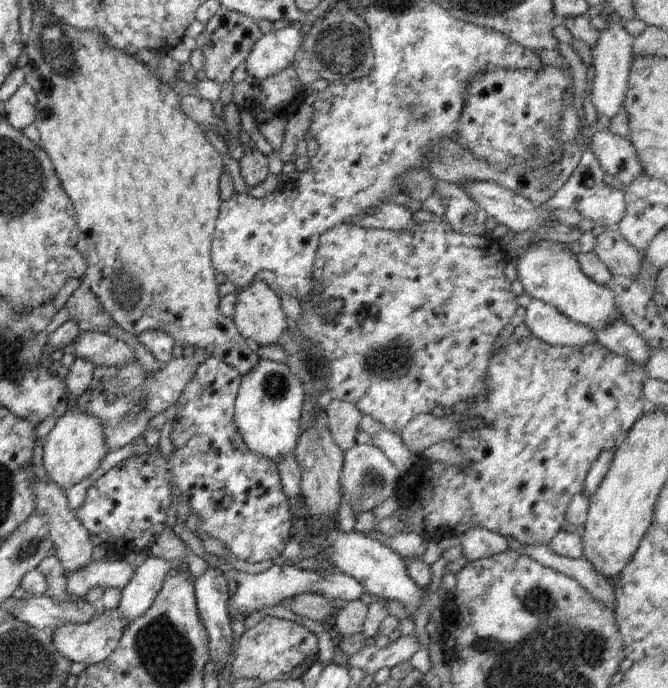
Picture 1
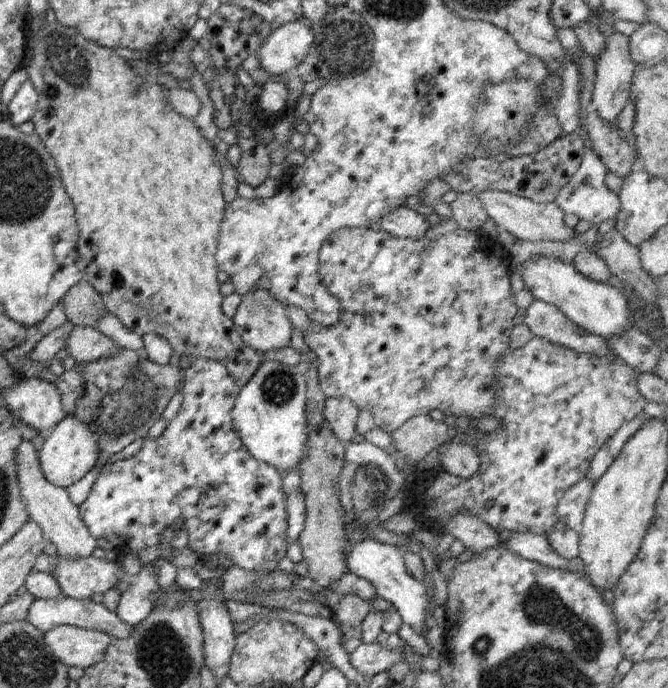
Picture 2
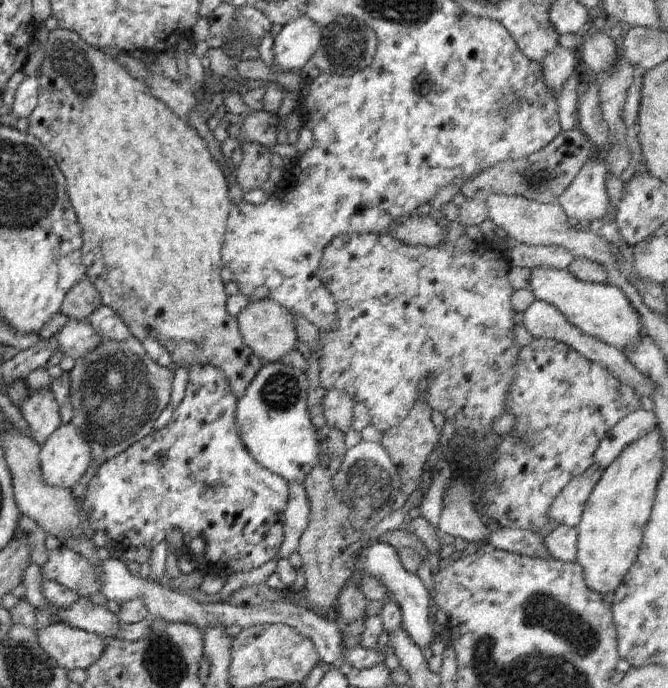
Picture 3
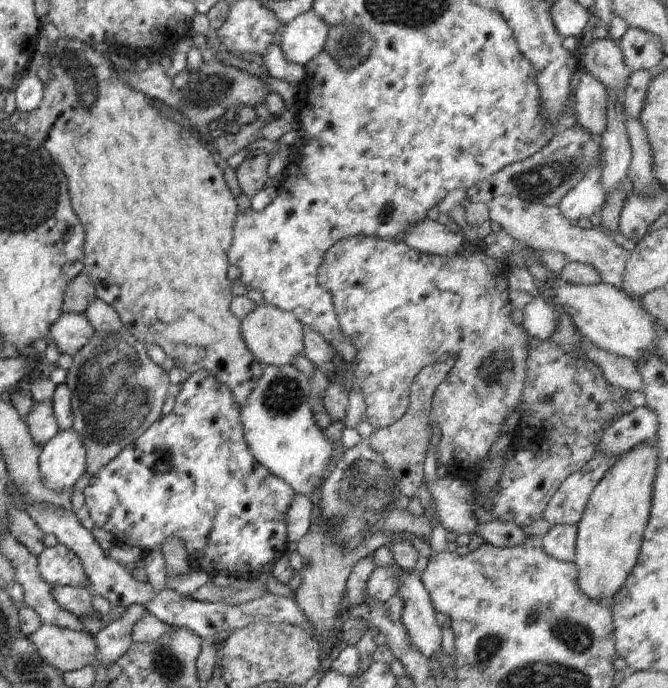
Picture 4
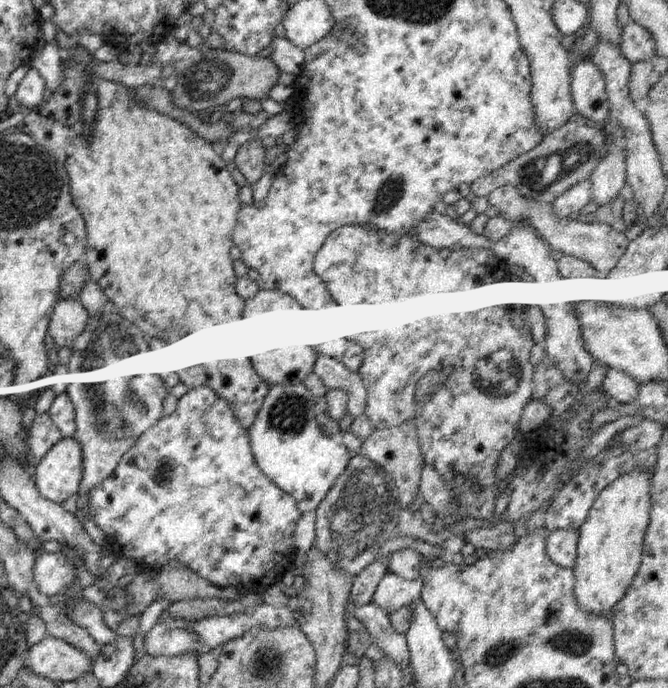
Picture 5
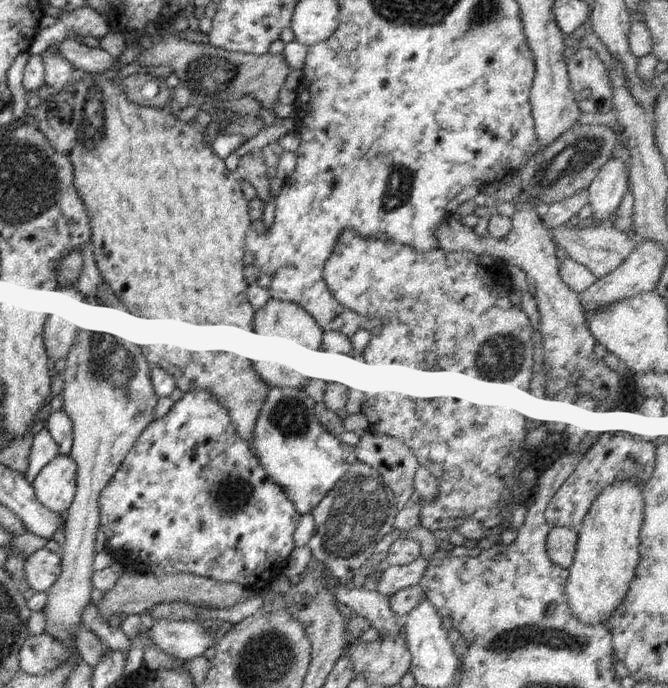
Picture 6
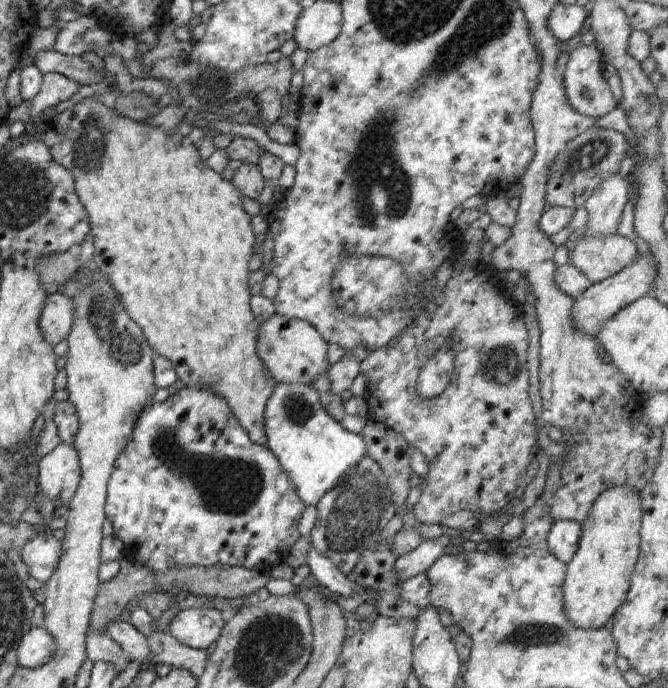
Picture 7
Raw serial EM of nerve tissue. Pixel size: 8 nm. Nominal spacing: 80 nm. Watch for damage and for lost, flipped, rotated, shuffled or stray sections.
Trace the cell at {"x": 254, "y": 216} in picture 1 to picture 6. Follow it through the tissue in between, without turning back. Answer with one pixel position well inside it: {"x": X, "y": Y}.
{"x": 426, "y": 88}

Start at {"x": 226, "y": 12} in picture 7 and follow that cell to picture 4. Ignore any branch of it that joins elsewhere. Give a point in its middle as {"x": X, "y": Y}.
{"x": 250, "y": 27}

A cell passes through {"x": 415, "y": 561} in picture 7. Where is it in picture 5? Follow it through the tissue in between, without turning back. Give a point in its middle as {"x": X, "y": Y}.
{"x": 392, "y": 592}

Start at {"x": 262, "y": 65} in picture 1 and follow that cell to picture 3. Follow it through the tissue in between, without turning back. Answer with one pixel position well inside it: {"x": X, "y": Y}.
{"x": 293, "y": 47}

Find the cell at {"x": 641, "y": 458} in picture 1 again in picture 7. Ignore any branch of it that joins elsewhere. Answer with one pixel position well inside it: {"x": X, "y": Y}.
{"x": 597, "y": 585}

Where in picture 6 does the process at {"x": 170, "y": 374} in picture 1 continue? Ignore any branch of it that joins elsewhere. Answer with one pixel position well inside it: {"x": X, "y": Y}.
{"x": 107, "y": 390}

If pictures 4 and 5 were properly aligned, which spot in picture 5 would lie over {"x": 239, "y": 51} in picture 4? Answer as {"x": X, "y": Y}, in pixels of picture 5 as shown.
{"x": 237, "y": 39}

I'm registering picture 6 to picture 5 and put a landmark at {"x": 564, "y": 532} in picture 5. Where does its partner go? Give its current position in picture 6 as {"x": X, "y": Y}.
{"x": 562, "y": 531}

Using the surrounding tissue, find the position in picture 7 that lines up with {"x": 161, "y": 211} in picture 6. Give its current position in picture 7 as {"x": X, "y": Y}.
{"x": 159, "y": 221}

